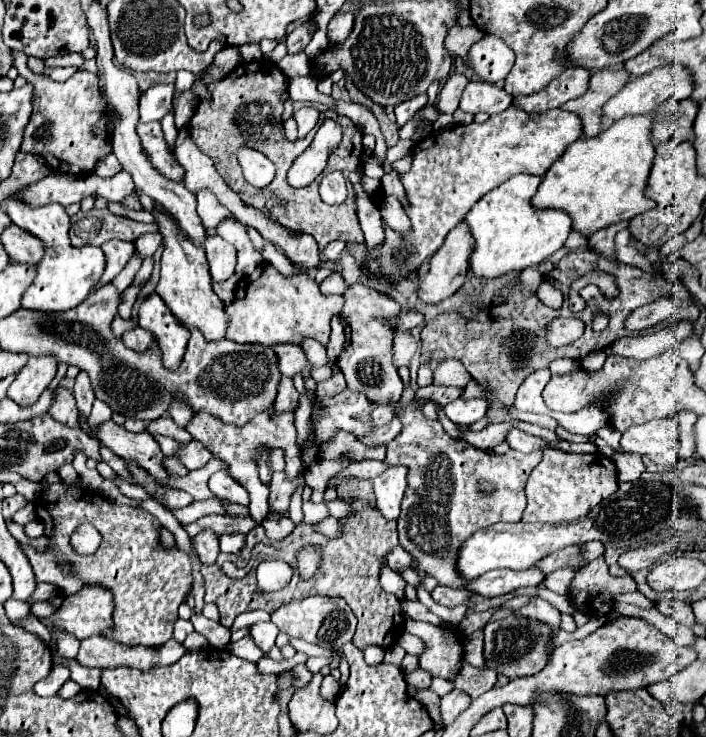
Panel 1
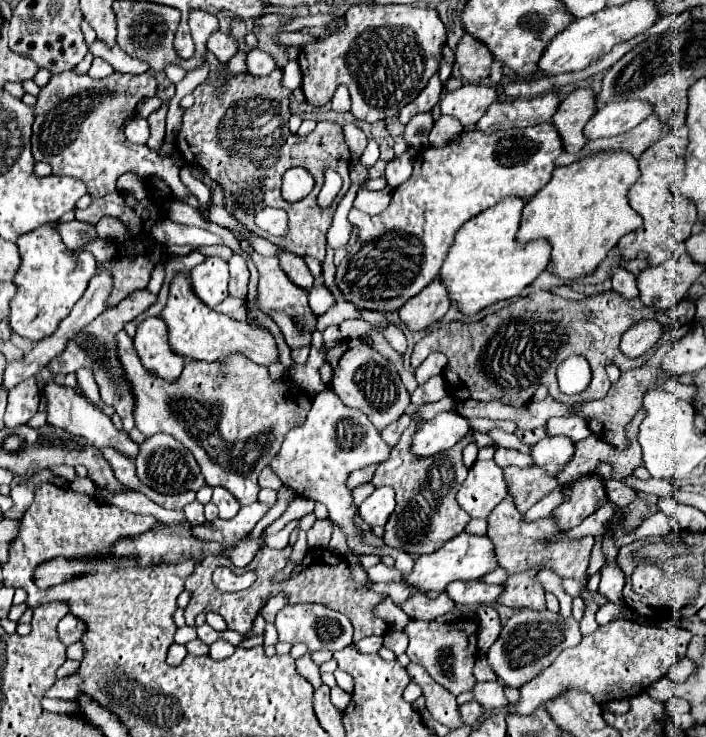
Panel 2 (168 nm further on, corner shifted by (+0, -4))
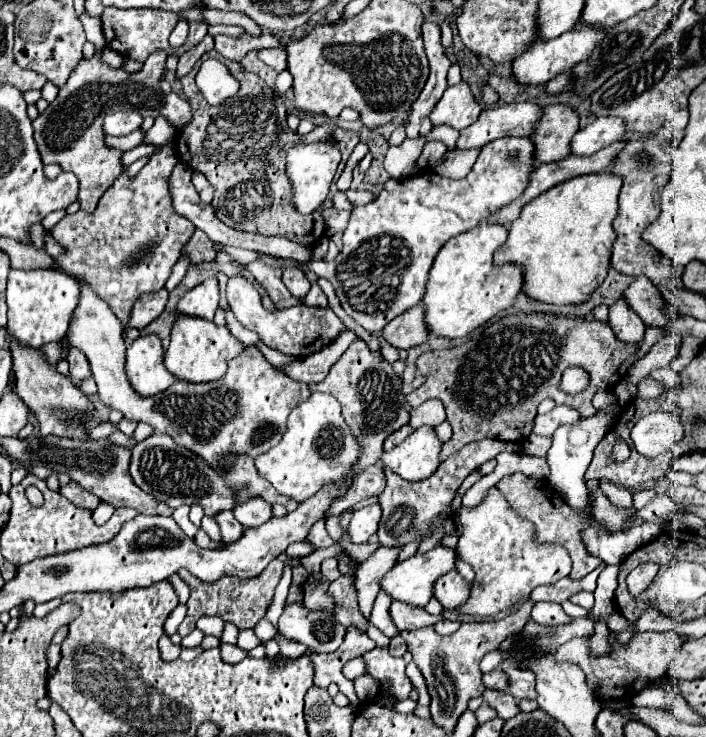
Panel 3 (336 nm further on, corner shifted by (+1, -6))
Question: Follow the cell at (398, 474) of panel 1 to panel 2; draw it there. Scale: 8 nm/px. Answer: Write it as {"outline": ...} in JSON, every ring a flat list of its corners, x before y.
{"outline":[[385,486,385,488,377,488,363,504,359,504,357,514,361,516,363,522,367,522,373,528,373,526,385,526,393,508,395,508,393,488]]}

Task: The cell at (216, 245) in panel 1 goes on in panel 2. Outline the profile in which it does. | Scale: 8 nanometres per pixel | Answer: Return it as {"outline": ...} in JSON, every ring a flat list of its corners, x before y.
{"outline":[[207,256,203,264,191,270,189,282,197,298,205,302,209,308,215,308,219,302,223,302,229,296,227,294,227,282,229,282,227,262,217,256]]}

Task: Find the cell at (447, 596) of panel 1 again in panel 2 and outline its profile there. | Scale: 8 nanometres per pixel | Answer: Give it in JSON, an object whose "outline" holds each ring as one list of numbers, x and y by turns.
{"outline":[[443,592,439,598,429,600,427,594,411,594,399,608,409,616,409,620,435,620,453,608,453,600]]}

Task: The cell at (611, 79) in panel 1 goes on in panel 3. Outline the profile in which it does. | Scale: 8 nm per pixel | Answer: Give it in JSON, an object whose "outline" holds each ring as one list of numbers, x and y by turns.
{"outline":[[566,104,544,108,544,116,530,136,536,144,538,162,558,162,572,154,570,140,578,130,578,112]]}

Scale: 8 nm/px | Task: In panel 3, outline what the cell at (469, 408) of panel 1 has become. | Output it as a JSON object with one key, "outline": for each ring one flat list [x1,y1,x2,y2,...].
{"outline":[[432,426,416,428,402,444,382,454,382,464,396,470,404,480,424,480,432,476,440,464,442,440]]}

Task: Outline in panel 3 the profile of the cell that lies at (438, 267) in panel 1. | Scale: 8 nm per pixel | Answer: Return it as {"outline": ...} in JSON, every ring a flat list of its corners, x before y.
{"outline":[[424,302,416,304,408,312,396,316,392,322,388,322,382,330,384,338,394,348,412,348,428,340,428,326,424,322]]}

